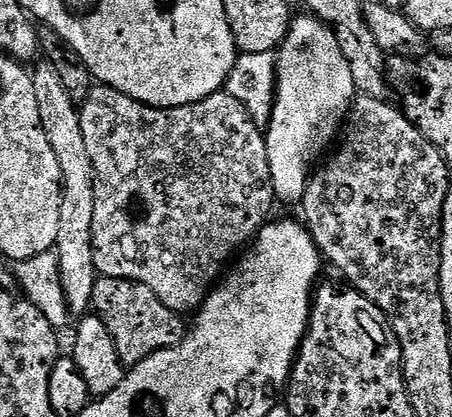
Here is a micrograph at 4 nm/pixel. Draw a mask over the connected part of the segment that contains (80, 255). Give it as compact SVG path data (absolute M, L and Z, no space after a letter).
M40 63L37 69L31 70L31 74L34 99L38 99L40 126L42 131L46 131L50 151L54 151L54 159L58 159L60 168L60 210L54 252L57 269L60 272L64 302L69 314L84 315L89 312L92 292L98 280L92 251L92 223L94 221L92 164L90 155L86 155L86 141L82 139L77 102L58 79L58 73L54 67L51 64Z

